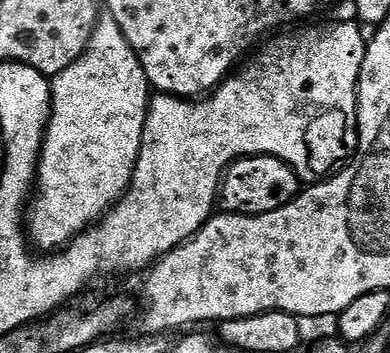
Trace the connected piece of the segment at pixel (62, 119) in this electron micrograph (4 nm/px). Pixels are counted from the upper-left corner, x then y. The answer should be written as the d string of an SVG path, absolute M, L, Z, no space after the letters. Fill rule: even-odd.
M111 17L101 18L100 22L96 24L94 33L90 37L87 49L82 53L82 57L78 57L78 61L74 61L69 67L58 72L51 80L51 85L52 115L48 119L48 130L44 133L44 147L40 151L38 194L31 200L30 210L26 215L27 234L30 236L31 242L44 253L52 253L57 249L67 247L76 236L84 234L93 223L103 219L104 214L112 210L114 204L128 192L128 186L130 186L134 177L134 169L138 165L138 153L142 149L142 133L146 125L148 104L150 102L150 84L146 73L142 69L140 59L136 55L135 49L130 45L130 41L122 33L122 29L118 27L118 21Z

